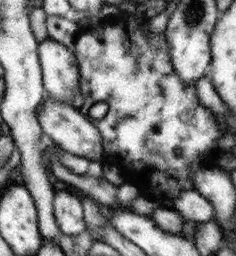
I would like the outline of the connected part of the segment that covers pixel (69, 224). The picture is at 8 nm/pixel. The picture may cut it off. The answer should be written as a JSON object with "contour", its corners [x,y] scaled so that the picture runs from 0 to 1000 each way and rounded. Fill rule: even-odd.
{"contour":[[[242,730],[225,773],[225,832],[263,910],[326,926],[369,898],[347,781],[314,742]]]}

